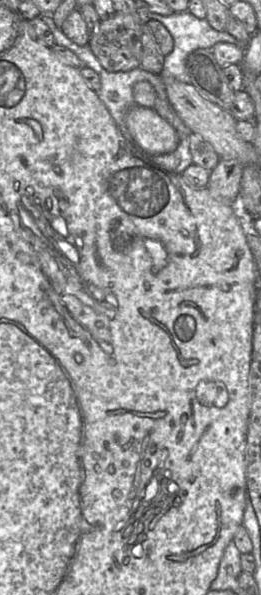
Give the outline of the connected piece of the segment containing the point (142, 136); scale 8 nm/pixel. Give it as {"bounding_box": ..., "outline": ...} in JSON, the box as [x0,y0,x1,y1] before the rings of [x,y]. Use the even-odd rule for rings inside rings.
{"bounding_box":[125,107,179,154],"outline":[[[131,107],[126,113],[125,123],[133,142],[146,153],[168,154],[179,145],[177,130],[151,108]]]}

